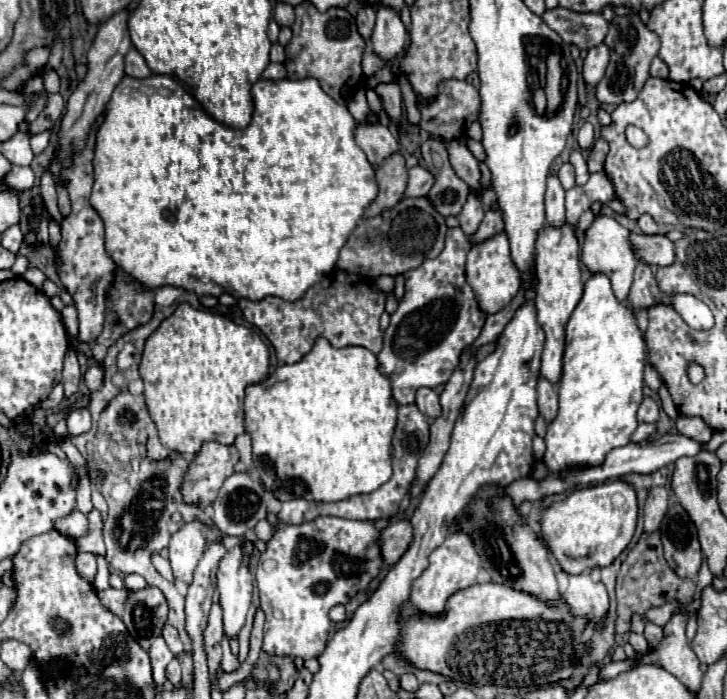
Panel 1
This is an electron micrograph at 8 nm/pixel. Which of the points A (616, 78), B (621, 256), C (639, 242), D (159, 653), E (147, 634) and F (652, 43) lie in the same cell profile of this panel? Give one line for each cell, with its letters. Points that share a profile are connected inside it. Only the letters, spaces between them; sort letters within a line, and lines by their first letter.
A F
B
C
D
E

